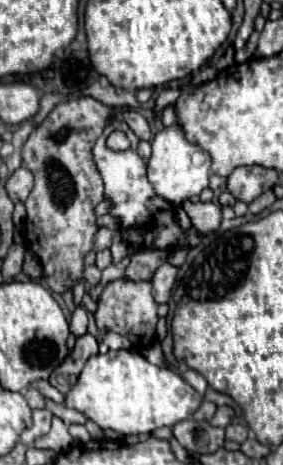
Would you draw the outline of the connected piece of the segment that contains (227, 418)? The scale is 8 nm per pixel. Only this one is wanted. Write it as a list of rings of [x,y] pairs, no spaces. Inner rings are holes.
[[[223,405],[223,407],[217,407],[217,413],[213,415],[213,419],[209,421],[211,425],[217,425],[217,427],[227,427],[231,423],[231,417],[235,415],[233,407],[229,405]]]

